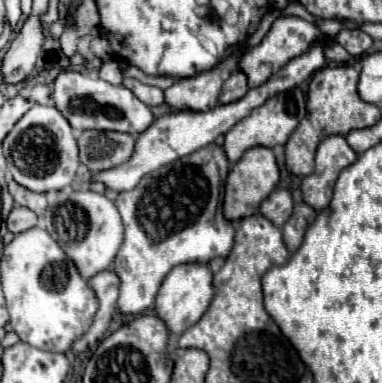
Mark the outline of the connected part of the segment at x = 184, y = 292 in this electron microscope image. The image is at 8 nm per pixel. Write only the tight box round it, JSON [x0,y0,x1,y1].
[154,264,214,336]

